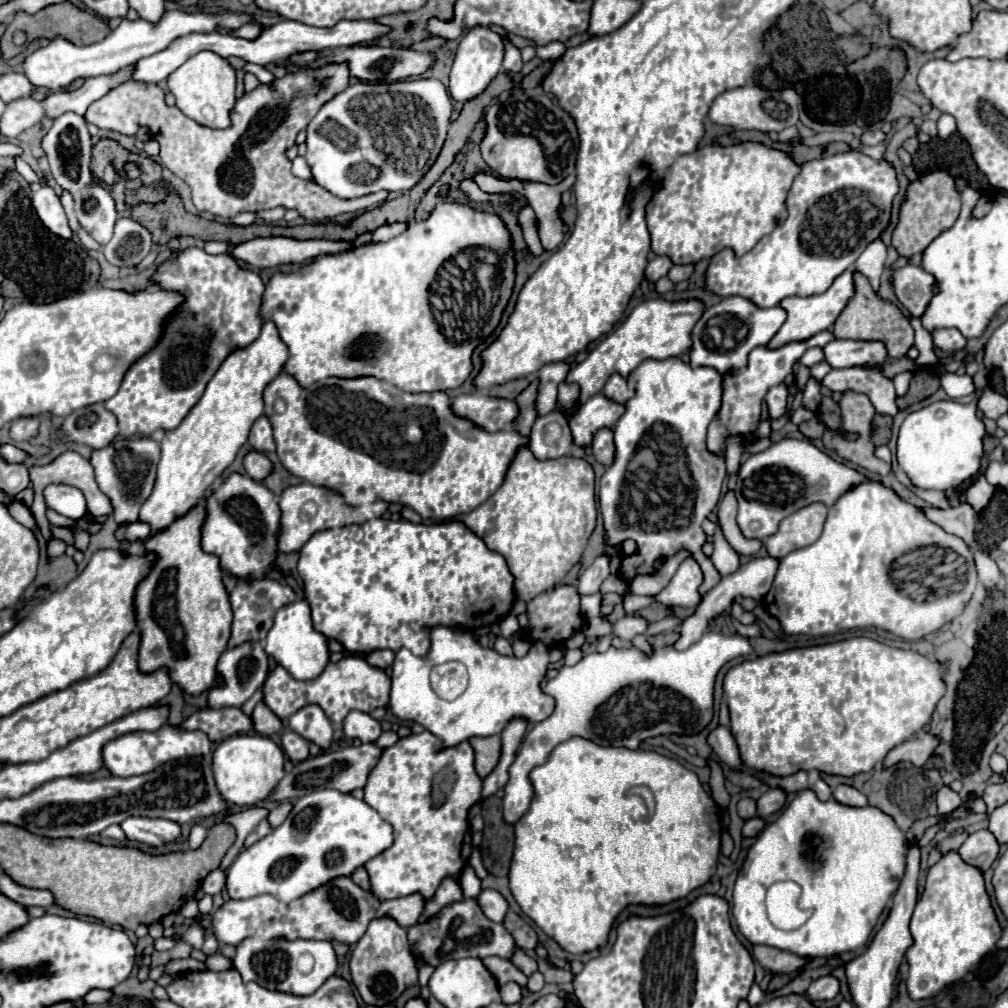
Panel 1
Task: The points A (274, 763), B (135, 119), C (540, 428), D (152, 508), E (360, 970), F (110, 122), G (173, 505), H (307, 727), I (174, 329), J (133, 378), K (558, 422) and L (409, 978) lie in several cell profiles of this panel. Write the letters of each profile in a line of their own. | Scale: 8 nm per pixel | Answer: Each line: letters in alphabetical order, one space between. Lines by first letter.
A
B F
C K
D G
E L
H
I J

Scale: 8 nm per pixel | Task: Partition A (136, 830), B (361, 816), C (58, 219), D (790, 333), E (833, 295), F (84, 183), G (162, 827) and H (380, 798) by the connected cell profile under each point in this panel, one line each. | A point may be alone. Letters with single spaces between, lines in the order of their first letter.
A G
B
C
D E
F
H

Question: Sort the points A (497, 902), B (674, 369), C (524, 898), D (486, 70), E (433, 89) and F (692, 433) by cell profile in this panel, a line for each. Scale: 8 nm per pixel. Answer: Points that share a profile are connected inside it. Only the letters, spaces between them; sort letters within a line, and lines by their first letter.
A
B F
C
D
E

